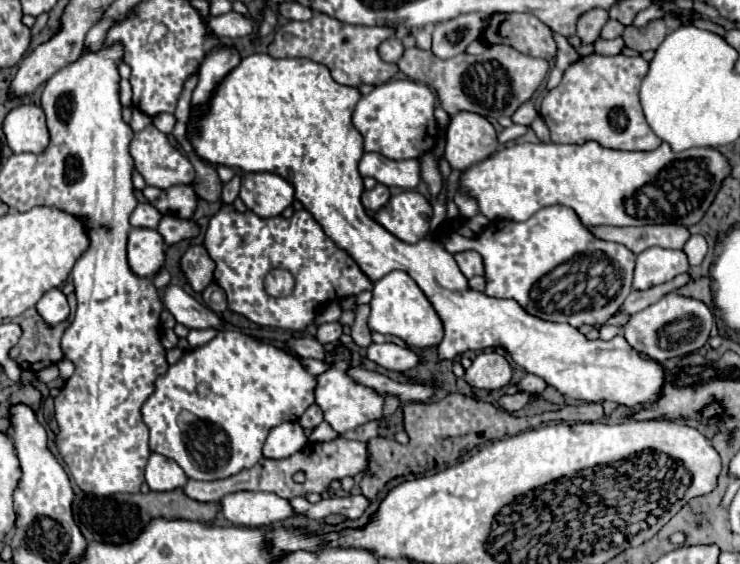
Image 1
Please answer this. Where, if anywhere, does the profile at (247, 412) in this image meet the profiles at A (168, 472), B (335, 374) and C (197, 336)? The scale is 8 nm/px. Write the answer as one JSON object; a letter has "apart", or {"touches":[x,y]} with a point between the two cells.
{"A":{"touches":[174,461]},"B":{"touches":[315,389]},"C":{"touches":[204,344]}}

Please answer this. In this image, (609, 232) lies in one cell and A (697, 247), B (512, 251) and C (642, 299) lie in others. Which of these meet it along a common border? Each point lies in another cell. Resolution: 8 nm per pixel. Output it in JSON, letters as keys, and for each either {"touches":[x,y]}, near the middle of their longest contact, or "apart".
{"A":{"touches":[686,240]},"B":{"touches":[610,241]},"C":"apart"}

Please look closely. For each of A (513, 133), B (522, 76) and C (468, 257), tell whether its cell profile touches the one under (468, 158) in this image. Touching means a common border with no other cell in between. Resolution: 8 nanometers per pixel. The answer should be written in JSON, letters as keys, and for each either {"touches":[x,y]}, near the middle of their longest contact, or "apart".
{"A":{"touches":[497,139]},"B":{"touches":[474,113]},"C":"apart"}

